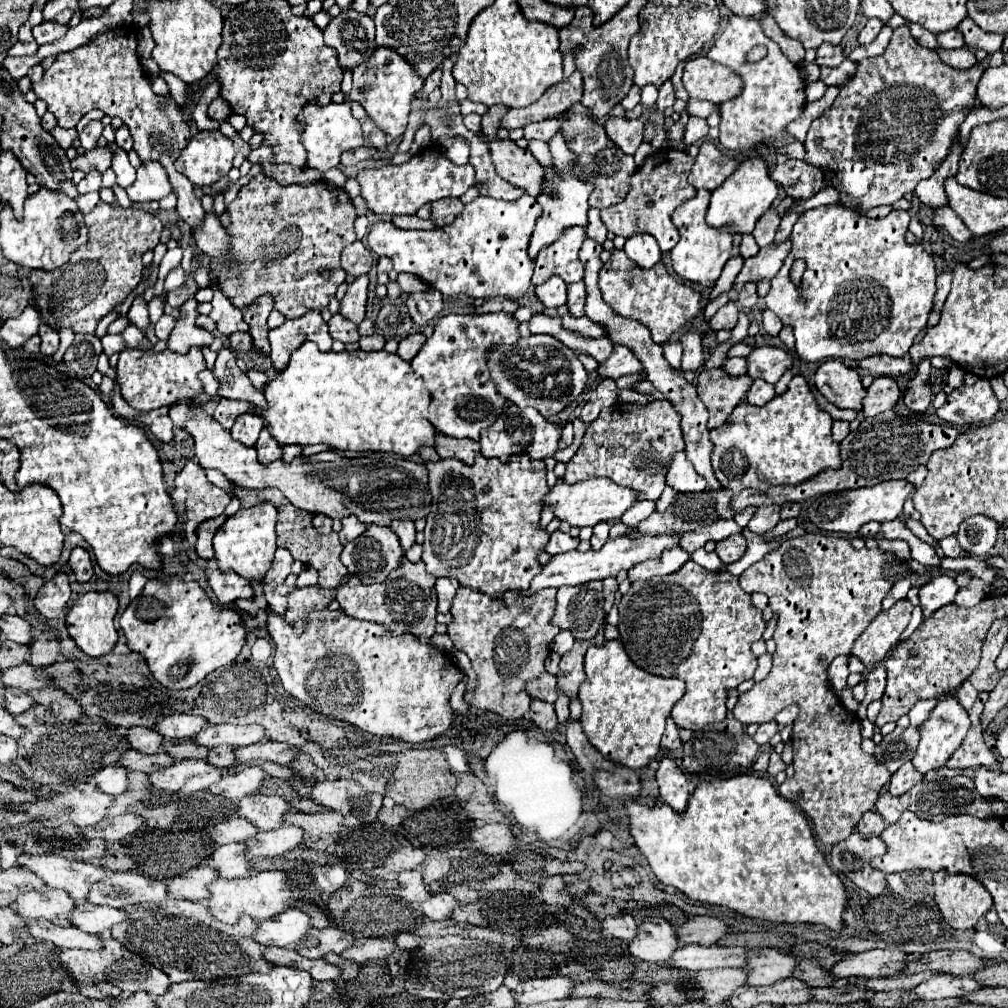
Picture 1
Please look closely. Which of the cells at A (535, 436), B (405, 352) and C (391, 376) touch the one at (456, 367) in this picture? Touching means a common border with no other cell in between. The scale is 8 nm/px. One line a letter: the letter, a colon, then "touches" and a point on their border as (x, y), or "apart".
A: touches (488, 426)
B: touches (419, 350)
C: touches (429, 393)

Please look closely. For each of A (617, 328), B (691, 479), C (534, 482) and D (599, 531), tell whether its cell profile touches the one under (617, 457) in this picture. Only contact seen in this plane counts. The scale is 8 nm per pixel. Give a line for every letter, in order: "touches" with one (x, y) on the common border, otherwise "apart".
A: touches (680, 422)
B: touches (669, 466)
C: apart
D: apart

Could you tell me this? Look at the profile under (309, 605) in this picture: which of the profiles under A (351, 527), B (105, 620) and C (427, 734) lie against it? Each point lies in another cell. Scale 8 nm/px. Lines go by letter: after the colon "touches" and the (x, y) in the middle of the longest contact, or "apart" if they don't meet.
A: apart
B: apart
C: touches (311, 613)

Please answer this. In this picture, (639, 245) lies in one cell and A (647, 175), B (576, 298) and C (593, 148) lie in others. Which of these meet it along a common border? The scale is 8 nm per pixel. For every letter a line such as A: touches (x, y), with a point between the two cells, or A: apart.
A: touches (651, 235)
B: apart
C: apart

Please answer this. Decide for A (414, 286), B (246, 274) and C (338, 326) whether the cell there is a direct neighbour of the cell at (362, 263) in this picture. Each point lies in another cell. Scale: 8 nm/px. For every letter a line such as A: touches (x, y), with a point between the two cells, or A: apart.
A: apart
B: touches (340, 257)
C: apart

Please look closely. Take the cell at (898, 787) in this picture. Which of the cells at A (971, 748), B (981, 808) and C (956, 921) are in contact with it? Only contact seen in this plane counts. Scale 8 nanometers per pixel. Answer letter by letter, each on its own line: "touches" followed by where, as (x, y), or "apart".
A: apart
B: touches (904, 793)
C: apart

